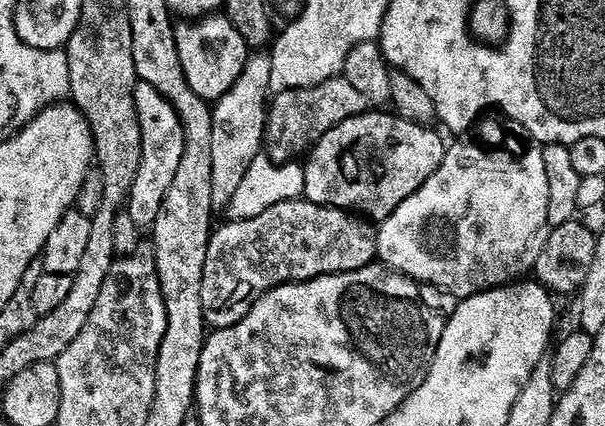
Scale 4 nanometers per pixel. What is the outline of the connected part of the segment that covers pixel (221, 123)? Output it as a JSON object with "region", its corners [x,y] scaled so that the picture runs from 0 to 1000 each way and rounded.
{"region":[[[420,129],[412,136],[383,214],[377,214],[362,237],[352,239],[350,254],[350,467],[355,493],[372,493],[383,458],[403,430],[410,392],[435,357],[440,326],[440,279],[443,239],[450,228],[446,169],[450,148],[445,131]]]}

